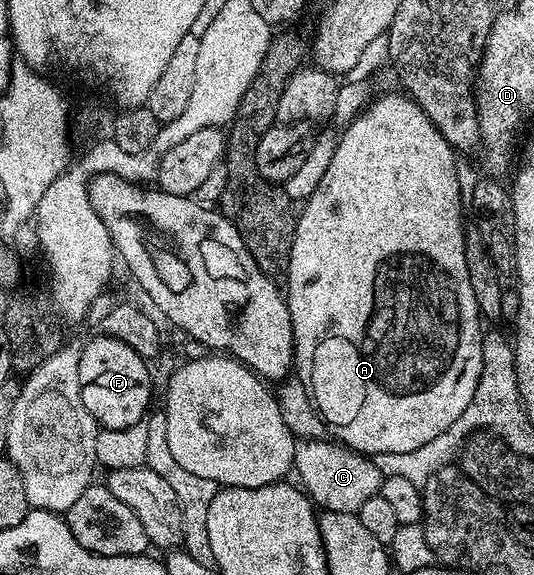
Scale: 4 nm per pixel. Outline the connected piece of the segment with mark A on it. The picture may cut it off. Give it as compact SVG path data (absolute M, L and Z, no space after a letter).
M405 93L400 94L385 95L382 99L379 99L379 97L374 98L360 114L351 120L348 127L342 130L338 148L335 149L335 155L331 157L331 163L326 173L323 174L322 181L309 198L304 200L302 207L305 208L299 211L296 216L297 228L293 234L293 244L291 245L289 266L287 268L287 276L289 275L287 298L289 300L289 312L291 313L291 325L293 326L293 361L296 374L301 382L305 384L313 400L313 405L317 409L317 414L324 419L326 428L331 432L332 438L336 442L350 447L352 451L360 451L362 455L370 457L382 455L383 453L411 453L411 449L419 449L419 445L427 445L427 441L432 441L433 438L439 437L439 433L451 429L451 425L455 425L455 421L459 421L459 416L463 414L463 409L467 409L467 405L471 405L471 397L475 397L475 389L479 385L479 373L483 369L483 349L481 348L481 337L483 334L481 323L483 324L483 316L477 308L475 289L471 289L471 273L467 267L467 253L465 252L467 220L461 216L463 204L460 197L459 177L457 176L459 155L458 152L454 151L453 146L445 140L443 133L429 120L429 114L421 108L416 99Z

